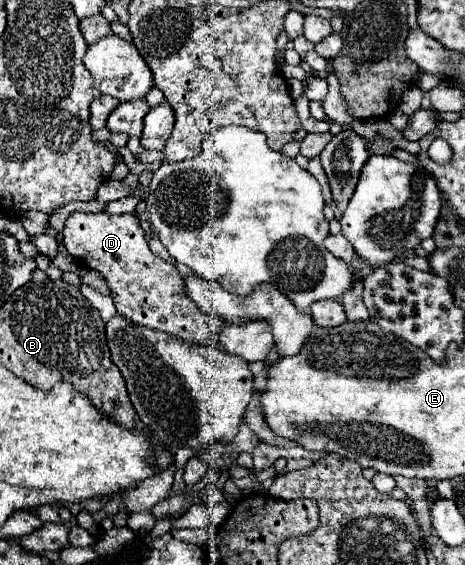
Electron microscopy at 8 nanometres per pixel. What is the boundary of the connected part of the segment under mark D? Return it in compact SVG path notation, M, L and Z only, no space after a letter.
M72 214L64 224L64 246L82 266L96 270L104 276L106 284L114 292L114 304L116 304L118 314L132 320L134 324L146 326L150 330L168 332L170 336L176 336L178 340L186 344L214 344L216 334L220 332L222 326L226 326L222 318L204 314L202 310L196 310L196 306L192 306L192 300L184 294L184 280L178 274L178 270L150 252L144 230L140 228L140 220L136 218L136 214L118 214L118 216Z

